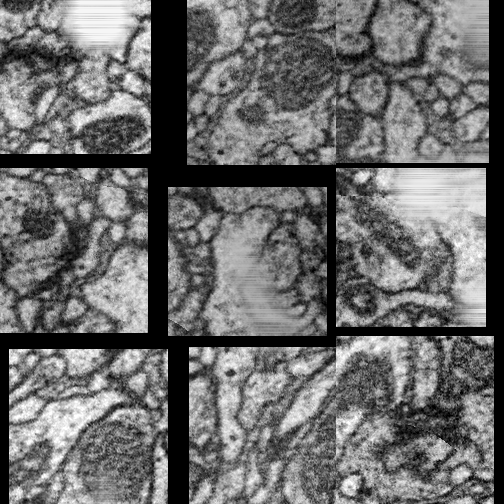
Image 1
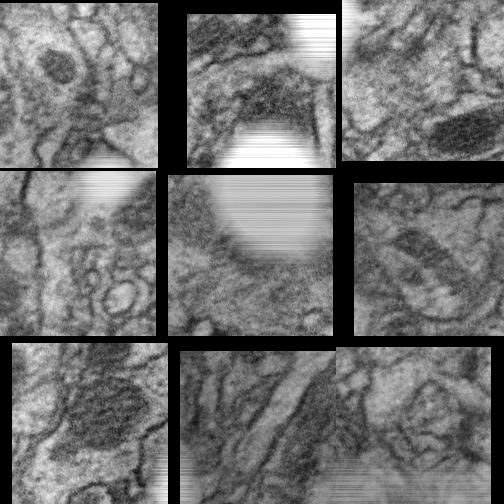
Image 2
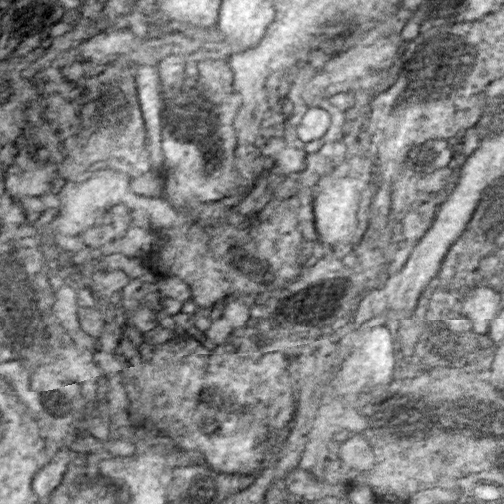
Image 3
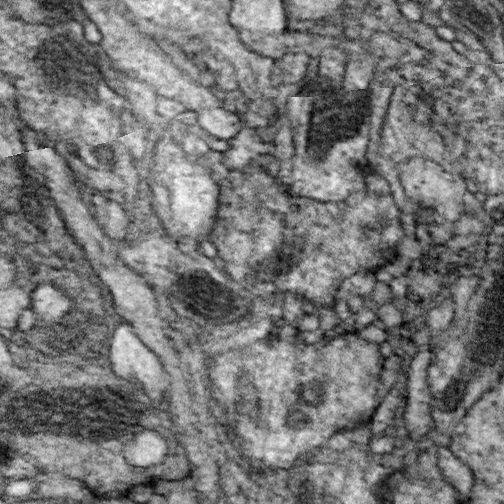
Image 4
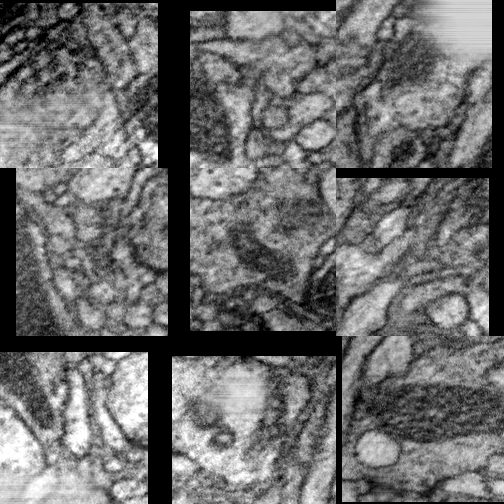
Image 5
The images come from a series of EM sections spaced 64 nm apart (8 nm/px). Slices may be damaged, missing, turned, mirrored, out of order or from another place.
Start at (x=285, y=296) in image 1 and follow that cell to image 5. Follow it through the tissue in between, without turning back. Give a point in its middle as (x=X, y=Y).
(x=102, y=293)

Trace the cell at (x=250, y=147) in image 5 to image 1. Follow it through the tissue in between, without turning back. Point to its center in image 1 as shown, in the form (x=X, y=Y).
(x=51, y=17)

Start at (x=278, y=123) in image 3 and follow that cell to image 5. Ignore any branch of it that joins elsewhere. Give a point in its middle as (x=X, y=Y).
(x=273, y=116)

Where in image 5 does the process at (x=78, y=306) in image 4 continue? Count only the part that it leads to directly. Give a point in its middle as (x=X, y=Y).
(x=414, y=299)

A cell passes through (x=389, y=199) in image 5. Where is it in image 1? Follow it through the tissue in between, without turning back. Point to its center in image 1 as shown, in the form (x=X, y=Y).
(x=305, y=366)

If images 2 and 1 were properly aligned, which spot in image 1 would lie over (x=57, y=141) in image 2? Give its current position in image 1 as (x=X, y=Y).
(x=34, y=298)

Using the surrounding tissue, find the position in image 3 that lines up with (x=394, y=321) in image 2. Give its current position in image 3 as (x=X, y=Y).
(x=196, y=475)

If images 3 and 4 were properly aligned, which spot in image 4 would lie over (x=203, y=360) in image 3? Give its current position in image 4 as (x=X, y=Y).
(x=300, y=357)

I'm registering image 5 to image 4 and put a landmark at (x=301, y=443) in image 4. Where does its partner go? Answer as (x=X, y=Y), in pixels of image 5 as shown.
(x=218, y=465)

